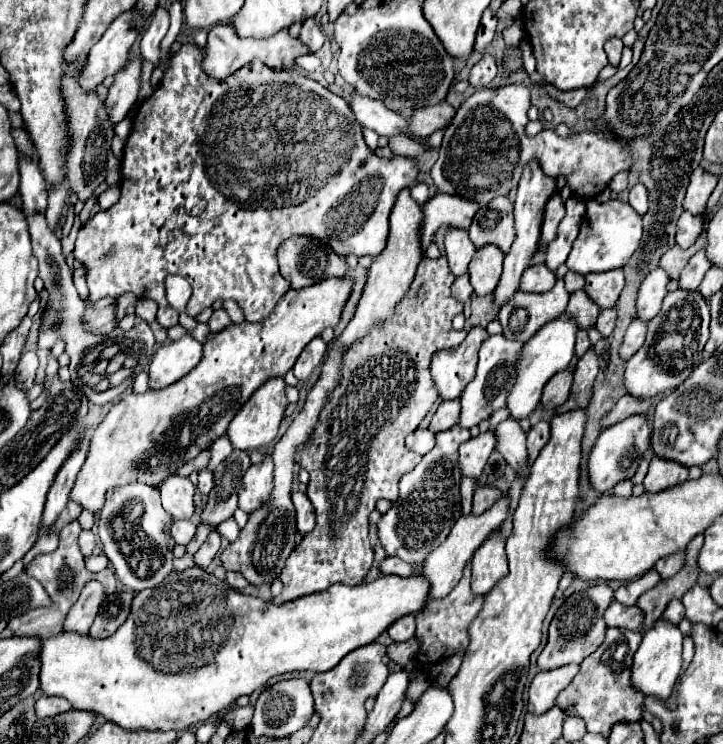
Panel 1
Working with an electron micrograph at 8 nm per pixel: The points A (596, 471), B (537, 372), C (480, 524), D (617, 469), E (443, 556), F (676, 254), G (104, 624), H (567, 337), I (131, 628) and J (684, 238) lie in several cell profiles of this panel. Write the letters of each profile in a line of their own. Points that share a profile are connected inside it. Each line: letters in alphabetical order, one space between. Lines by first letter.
A D
B H
C E
F
G
I
J

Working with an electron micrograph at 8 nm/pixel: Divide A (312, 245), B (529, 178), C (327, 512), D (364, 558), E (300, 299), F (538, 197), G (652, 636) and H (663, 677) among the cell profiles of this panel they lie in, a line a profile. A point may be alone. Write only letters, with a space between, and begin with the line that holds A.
A
B F
C D
E
G H

